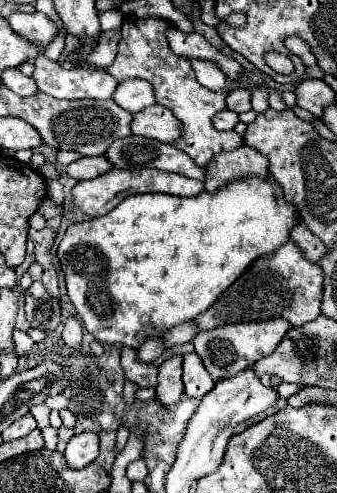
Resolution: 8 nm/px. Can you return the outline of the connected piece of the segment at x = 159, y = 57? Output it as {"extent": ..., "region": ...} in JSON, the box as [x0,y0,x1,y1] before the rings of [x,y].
{"extent":[106,16,242,167],"region":[[[126,16],[122,22],[122,39],[118,45],[116,61],[106,71],[116,81],[138,77],[146,79],[152,85],[156,103],[170,109],[180,121],[180,137],[176,139],[174,147],[188,153],[198,167],[204,167],[216,153],[238,147],[242,143],[242,137],[236,131],[218,131],[212,125],[212,117],[226,107],[226,91],[210,91],[202,87],[190,67],[190,61],[170,51],[166,39],[170,21],[156,17],[129,21],[129,17],[133,16]]]}

